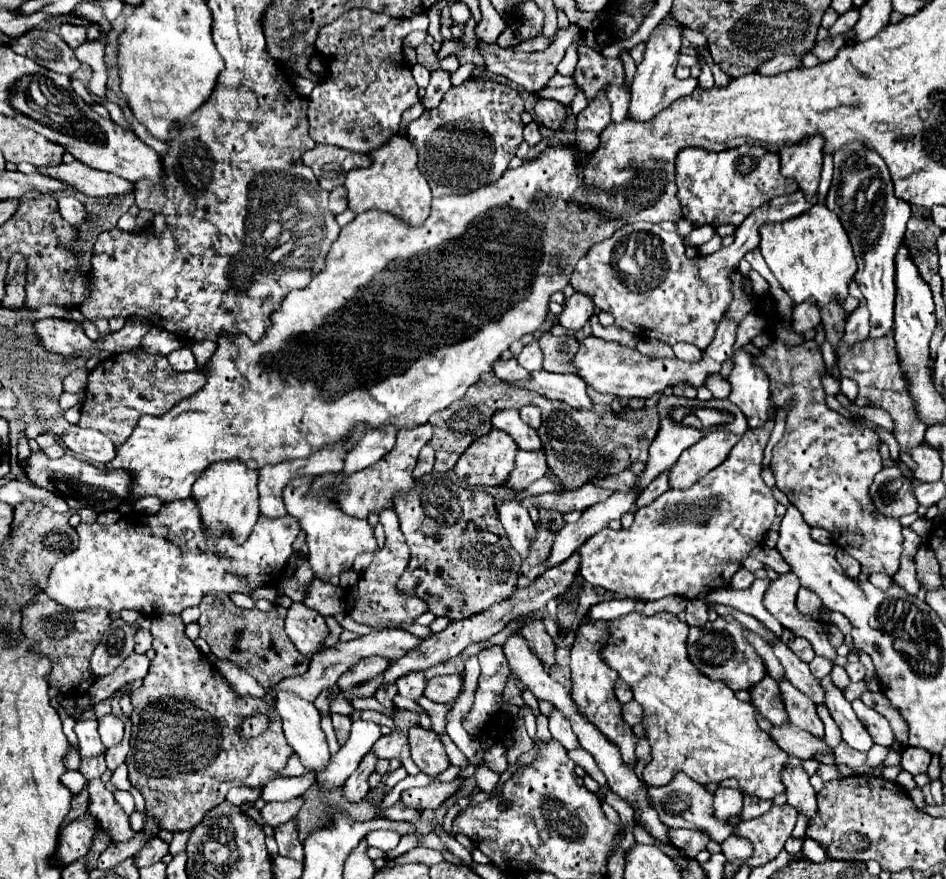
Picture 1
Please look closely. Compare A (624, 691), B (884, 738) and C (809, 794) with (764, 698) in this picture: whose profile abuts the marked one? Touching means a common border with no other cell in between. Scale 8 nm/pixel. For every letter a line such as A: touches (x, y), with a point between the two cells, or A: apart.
A: apart
B: apart
C: apart

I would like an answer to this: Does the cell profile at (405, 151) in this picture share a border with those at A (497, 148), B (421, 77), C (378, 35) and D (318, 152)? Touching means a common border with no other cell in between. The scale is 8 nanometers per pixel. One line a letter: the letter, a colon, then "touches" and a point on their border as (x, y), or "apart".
A: touches (417, 163)
B: apart
C: touches (389, 139)
D: touches (358, 168)

